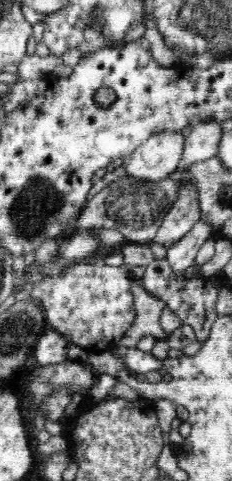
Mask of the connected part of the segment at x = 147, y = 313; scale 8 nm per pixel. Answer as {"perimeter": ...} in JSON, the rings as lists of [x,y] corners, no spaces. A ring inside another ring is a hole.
{"perimeter":[[[136,279],[130,282],[134,298],[135,320],[120,341],[115,341],[109,347],[135,348],[142,336],[154,336],[159,340],[167,337],[160,323],[162,310],[166,307],[163,299],[159,300],[149,294],[142,283]]]}

